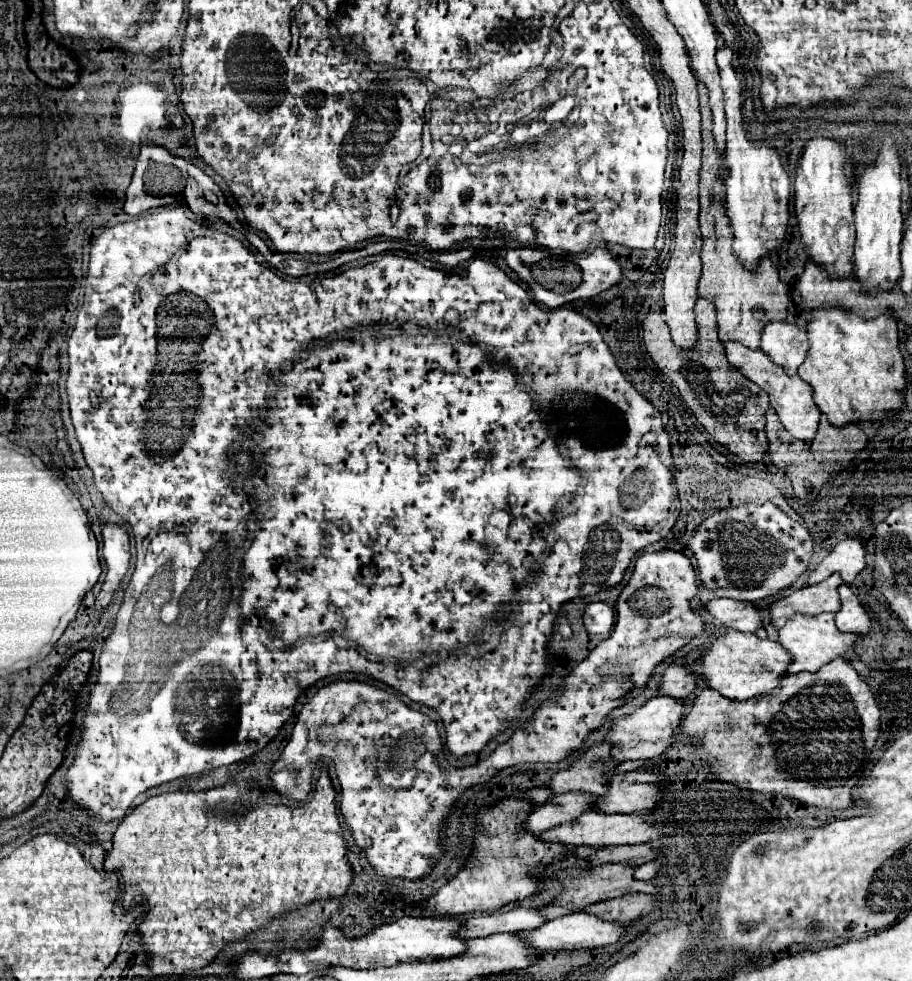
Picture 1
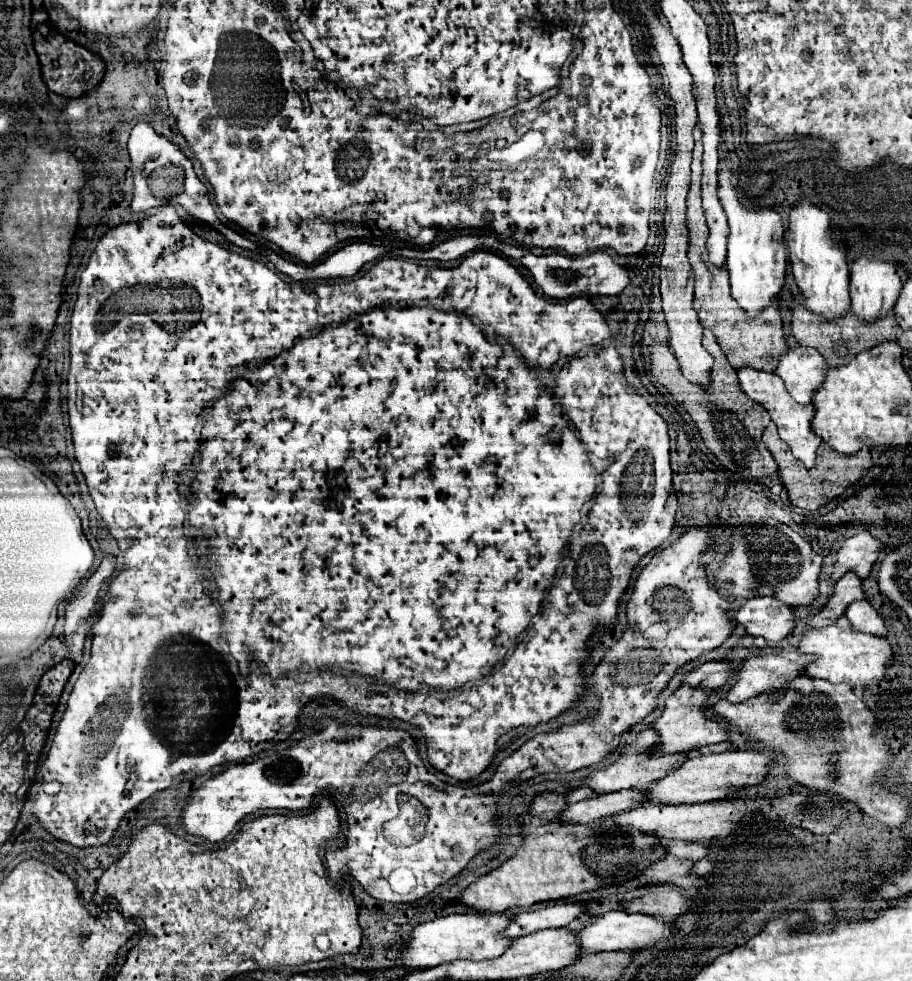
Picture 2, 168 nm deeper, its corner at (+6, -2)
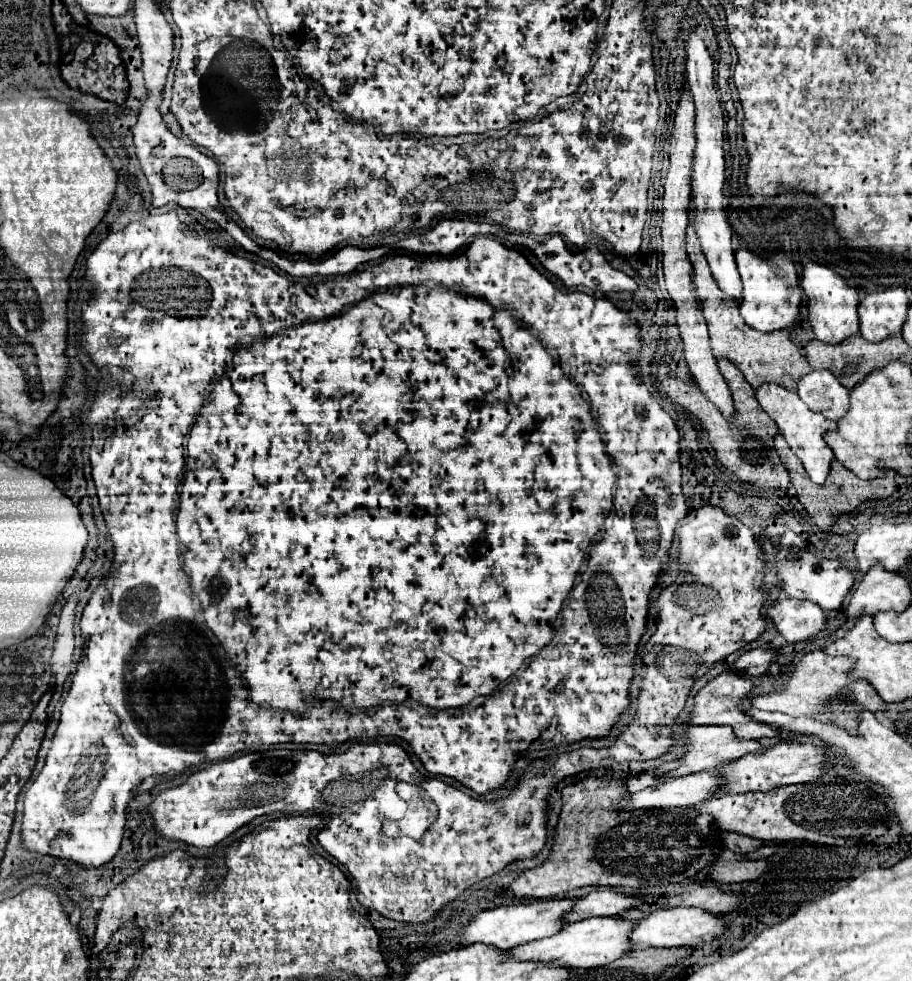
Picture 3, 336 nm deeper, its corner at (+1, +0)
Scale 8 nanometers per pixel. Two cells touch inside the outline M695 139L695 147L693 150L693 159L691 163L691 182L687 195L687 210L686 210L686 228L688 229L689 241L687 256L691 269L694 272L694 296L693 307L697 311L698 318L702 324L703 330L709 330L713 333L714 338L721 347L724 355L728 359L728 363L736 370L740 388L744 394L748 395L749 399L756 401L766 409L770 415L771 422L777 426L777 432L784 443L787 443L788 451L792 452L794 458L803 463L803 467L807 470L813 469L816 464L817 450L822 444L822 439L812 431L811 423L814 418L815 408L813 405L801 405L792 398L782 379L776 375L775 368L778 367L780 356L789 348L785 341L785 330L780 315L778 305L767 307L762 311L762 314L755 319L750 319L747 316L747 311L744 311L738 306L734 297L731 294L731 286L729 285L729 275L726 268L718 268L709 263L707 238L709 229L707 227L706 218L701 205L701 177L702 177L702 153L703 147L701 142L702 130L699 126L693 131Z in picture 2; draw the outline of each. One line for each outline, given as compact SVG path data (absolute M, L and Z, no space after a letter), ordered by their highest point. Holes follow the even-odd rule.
M699 126L693 131L695 147L691 163L691 182L687 195L686 228L689 241L687 256L694 272L693 307L697 311L703 330L709 330L721 347L728 363L739 371L742 367L750 367L759 371L775 372L780 356L789 348L785 341L785 330L778 305L767 307L755 319L747 316L738 306L731 294L729 275L726 268L718 268L709 263L707 238L709 229L701 205L701 177L702 177L702 130Z
M742 367L737 371L740 388L749 399L756 401L766 409L771 422L777 426L777 432L784 443L787 443L788 451L794 458L803 463L807 470L813 469L816 464L817 450L822 444L822 439L812 431L811 423L814 418L815 408L813 405L801 405L792 398L782 379L776 372L759 371L750 367Z

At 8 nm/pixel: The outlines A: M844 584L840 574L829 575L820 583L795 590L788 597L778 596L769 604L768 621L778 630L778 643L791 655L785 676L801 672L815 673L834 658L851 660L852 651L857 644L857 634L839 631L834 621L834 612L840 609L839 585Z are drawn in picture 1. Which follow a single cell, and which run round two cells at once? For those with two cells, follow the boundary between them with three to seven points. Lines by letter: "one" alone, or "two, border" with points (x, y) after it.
A: two, border (832, 614), (829, 611), (817, 614), (793, 613), (777, 629)

